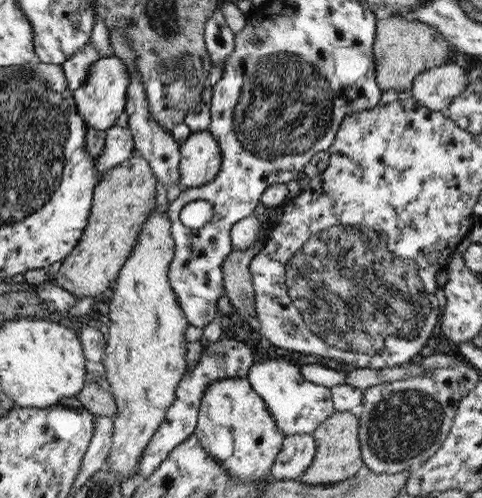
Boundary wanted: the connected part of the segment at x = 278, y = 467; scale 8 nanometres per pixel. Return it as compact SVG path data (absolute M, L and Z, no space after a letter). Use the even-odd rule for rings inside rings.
M312 433L286 436L272 468L274 480L299 480L311 466L317 451Z

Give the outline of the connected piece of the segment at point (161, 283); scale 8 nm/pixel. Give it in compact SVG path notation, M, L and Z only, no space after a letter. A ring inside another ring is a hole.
M156 210L148 218L131 258L116 278L109 307L107 355L101 364L117 404L117 412L112 416L112 446L106 467L120 482L122 477L137 478L139 460L143 458L151 436L159 430L167 414L166 408L175 402L178 382L188 370L184 332L189 322L171 285L173 259L175 240L171 219L166 213Z

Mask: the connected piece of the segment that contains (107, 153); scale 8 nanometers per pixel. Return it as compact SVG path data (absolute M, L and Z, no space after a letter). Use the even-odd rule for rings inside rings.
M115 125L107 130L103 153L96 157L96 168L100 178L114 167L126 163L135 152L135 141L131 129Z

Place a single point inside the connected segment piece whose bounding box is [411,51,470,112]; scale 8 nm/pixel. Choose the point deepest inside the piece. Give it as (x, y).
(437, 88)

